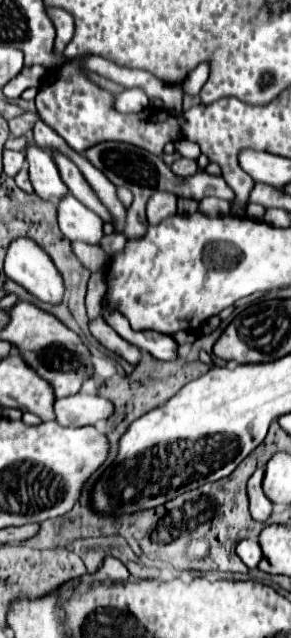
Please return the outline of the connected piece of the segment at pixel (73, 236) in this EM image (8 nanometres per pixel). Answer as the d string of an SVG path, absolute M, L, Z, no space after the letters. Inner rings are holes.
M67 195L59 201L59 229L69 241L97 245L103 237L103 219Z

